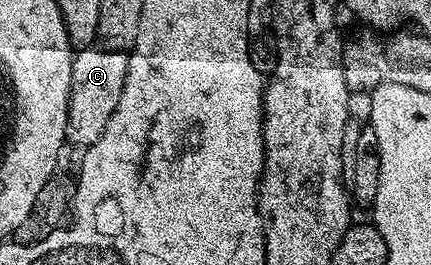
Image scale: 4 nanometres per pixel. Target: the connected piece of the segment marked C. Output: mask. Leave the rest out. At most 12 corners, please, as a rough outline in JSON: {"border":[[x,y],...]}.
{"border":[[82,47],[66,140],[95,145],[127,81],[128,54]]}

